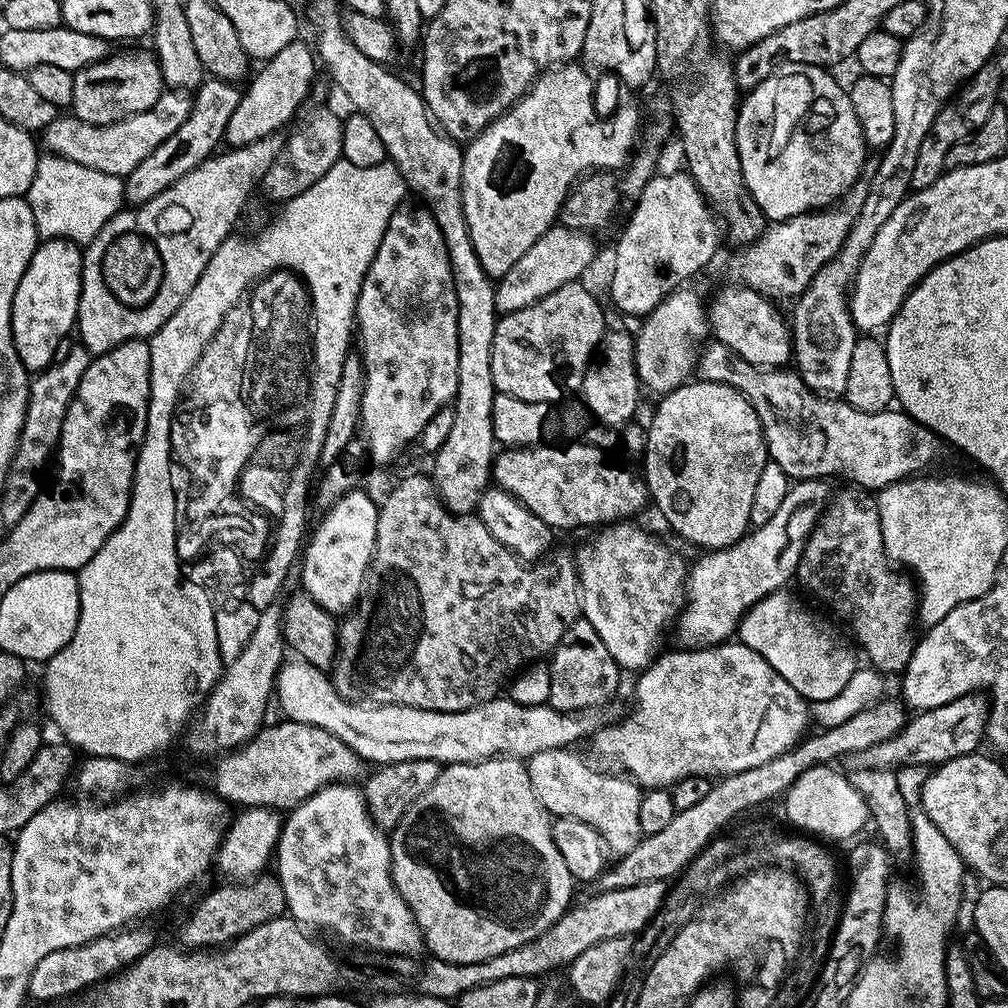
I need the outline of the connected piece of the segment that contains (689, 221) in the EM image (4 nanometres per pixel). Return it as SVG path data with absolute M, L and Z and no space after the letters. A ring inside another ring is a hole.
M684 170L672 172L669 176L654 175L635 197L634 203L636 209L616 240L616 257L612 260L612 281L608 284L608 292L612 295L612 302L618 311L643 318L670 293L687 285L691 276L698 275L715 258L716 251L720 248L720 240L722 244L722 228L694 178Z

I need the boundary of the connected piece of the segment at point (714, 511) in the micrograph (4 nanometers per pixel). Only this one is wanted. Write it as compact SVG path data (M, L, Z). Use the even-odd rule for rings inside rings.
M699 378L678 386L672 392L665 392L659 397L660 405L652 416L652 421L646 427L642 458L644 458L644 472L642 479L648 485L648 495L651 503L656 504L658 511L664 515L664 520L684 540L697 544L700 550L715 550L717 548L729 548L736 544L749 531L752 519L750 518L750 506L754 503L754 486L758 486L758 474L762 474L765 464L769 463L768 448L764 444L762 426L758 422L758 414L754 414L754 406L750 406L748 399L738 390L734 390L729 384L719 384Z

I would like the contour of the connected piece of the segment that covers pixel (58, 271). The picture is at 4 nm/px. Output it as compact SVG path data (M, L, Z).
M41 239L30 258L30 266L26 266L26 274L22 274L22 282L18 282L18 290L14 290L12 303L12 337L18 350L18 358L22 358L29 373L39 374L53 363L59 343L69 339L76 328L78 302L82 290L82 270L84 269L84 253L81 245L68 239Z

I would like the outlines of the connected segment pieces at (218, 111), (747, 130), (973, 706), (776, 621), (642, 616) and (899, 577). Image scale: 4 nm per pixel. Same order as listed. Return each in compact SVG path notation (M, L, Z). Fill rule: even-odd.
M205 79L204 83L195 89L194 107L188 121L169 140L162 142L162 146L158 146L154 154L138 162L138 166L134 166L130 175L123 177L125 201L132 206L150 202L150 198L162 194L162 190L178 182L178 178L190 174L194 166L213 155L221 147L226 122L230 122L230 114L234 114L237 109L241 93L241 89L233 81Z
M781 64L757 88L751 89L745 95L748 97L745 100L743 97L742 103L739 105L736 113L736 141L738 142L738 158L742 162L742 178L746 178L746 186L750 190L754 202L758 202L765 221L779 222L794 218L798 214L819 212L831 208L837 202L843 201L844 197L851 192L852 187L856 185L857 180L861 179L863 172L860 171L864 168L864 152L866 153L862 126L858 122L858 114L854 114L854 106L850 102L845 85L840 85L831 76L832 74L831 71L809 64Z
M973 694L963 700L931 708L929 712L917 711L896 736L859 753L859 763L869 768L896 770L905 765L939 766L947 760L973 755L979 749L976 747L980 740L982 744L985 739L989 707L990 700L987 695Z
M788 590L772 592L757 601L740 619L738 640L757 652L805 700L826 701L839 694L858 669L857 649L850 643L849 637L844 637L831 624L833 621L828 620L815 616L798 597L791 596Z
M613 522L601 527L595 533L596 541L582 545L574 552L574 559L578 573L578 603L583 619L588 620L590 626L594 626L598 638L606 642L606 650L610 650L616 665L622 670L628 671L629 668L632 674L636 674L652 663L664 627L667 624L669 627L675 621L685 603L686 563L650 533L643 532L640 528L631 528L632 526L628 522Z
M848 486L845 492L835 496L836 493L825 507L824 515L821 516L802 550L802 558L796 567L795 579L800 580L801 586L814 599L824 603L833 612L831 613L833 617L841 616L852 627L851 635L854 640L856 635L855 643L863 655L864 652L868 655L867 663L873 669L881 674L903 673L904 667L910 662L914 647L912 623L917 623L918 620L917 613L914 611L913 581L911 579L908 581L903 576L905 575L903 571L893 567L884 553L882 526L875 499L867 491L856 486Z

